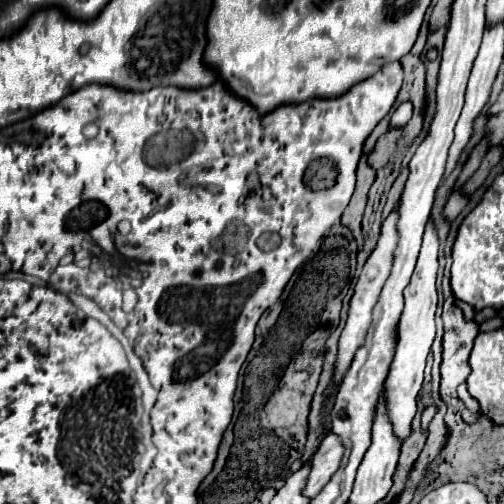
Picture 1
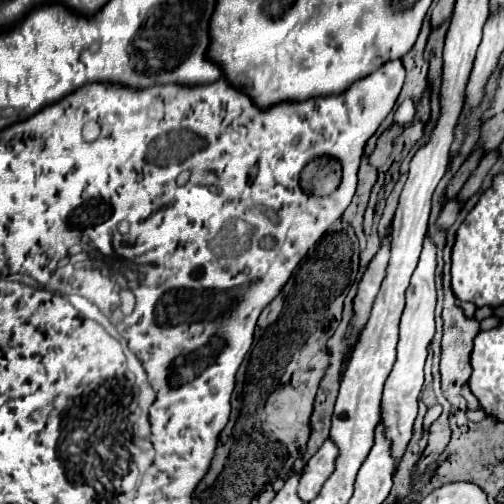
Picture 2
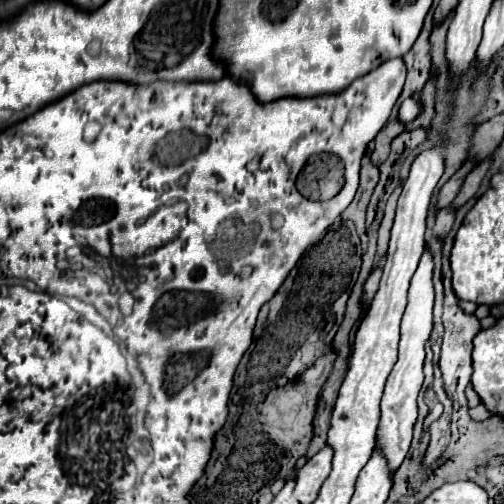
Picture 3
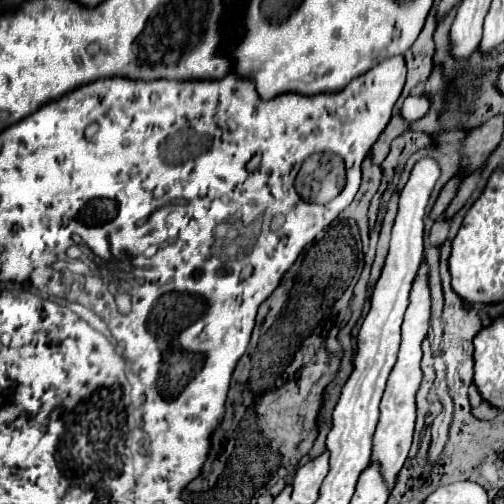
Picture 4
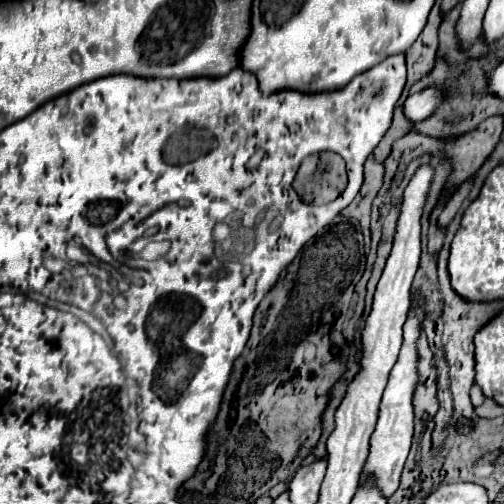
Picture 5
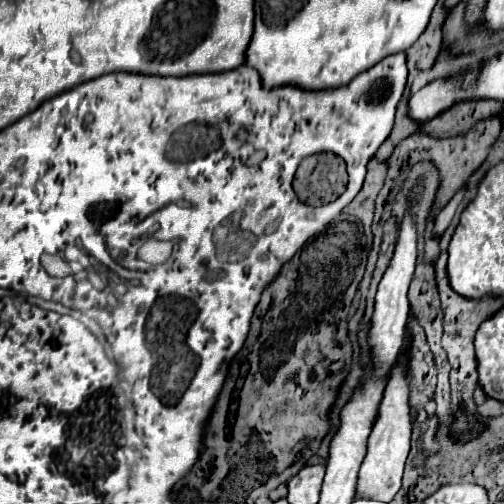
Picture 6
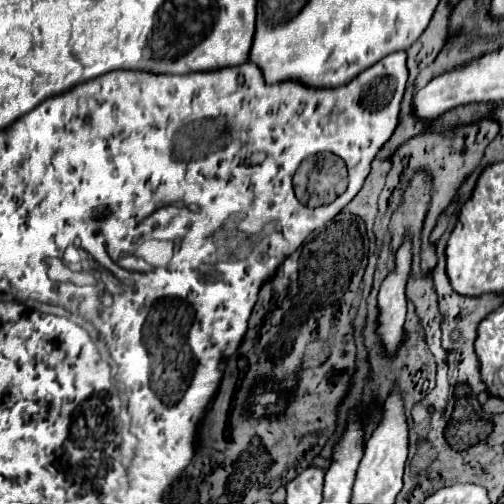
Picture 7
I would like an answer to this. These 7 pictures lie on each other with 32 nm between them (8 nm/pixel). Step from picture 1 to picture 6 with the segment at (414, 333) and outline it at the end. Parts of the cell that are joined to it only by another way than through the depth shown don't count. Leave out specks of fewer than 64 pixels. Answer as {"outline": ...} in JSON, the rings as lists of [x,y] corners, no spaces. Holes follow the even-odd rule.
{"outline":[[[408,324],[406,340],[400,352],[400,362],[390,372],[390,380],[386,384],[384,398],[380,402],[378,420],[368,438],[368,454],[362,462],[358,484],[356,484],[358,496],[370,496],[382,502],[390,502],[402,486],[402,472],[404,472],[404,462],[410,452],[410,436],[412,436],[412,416],[410,416],[410,404],[408,404],[410,400],[410,358],[412,358],[410,344],[412,344],[412,330]]]}

